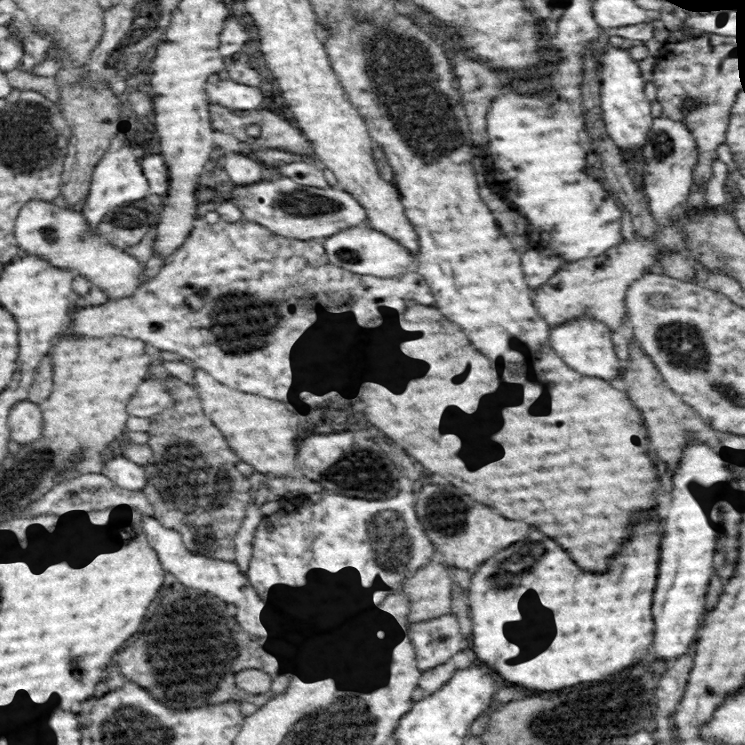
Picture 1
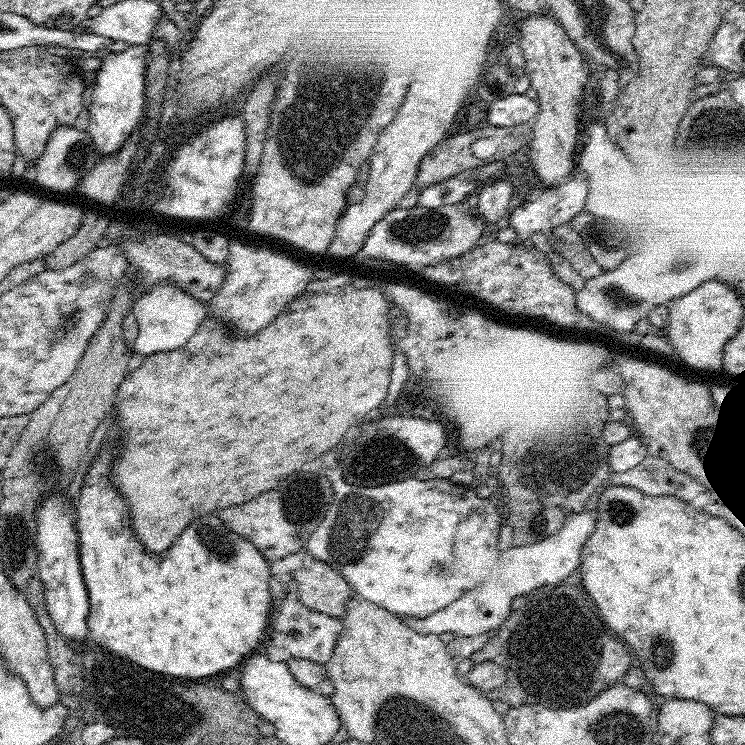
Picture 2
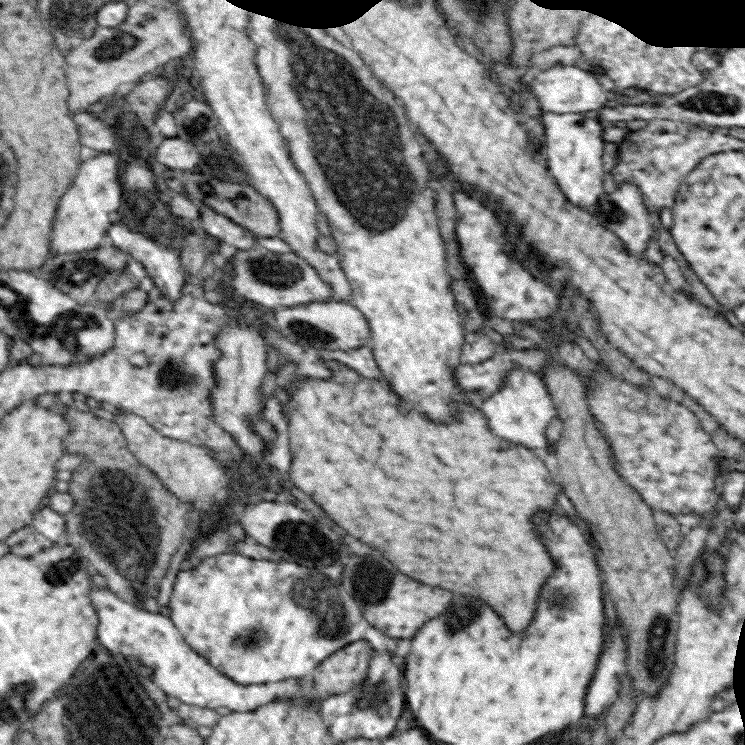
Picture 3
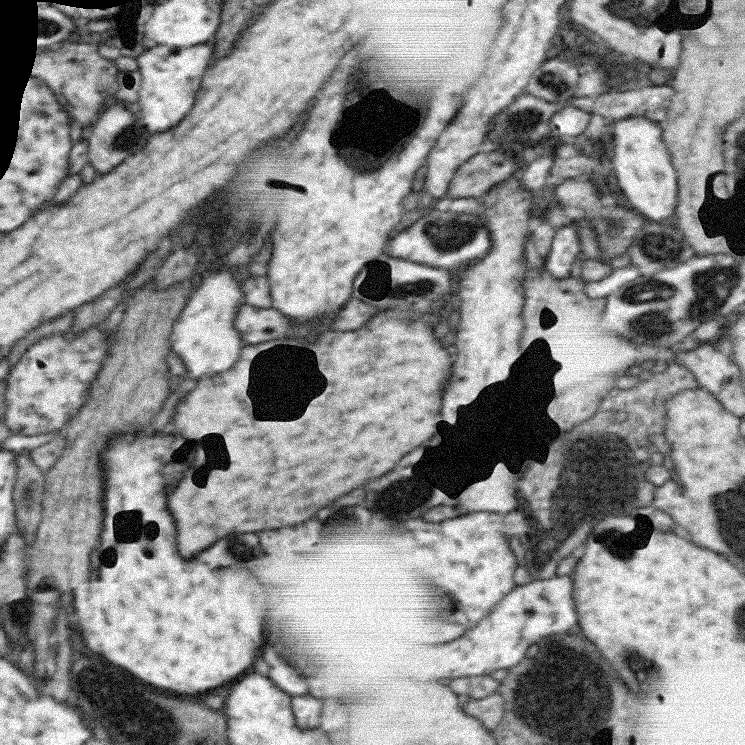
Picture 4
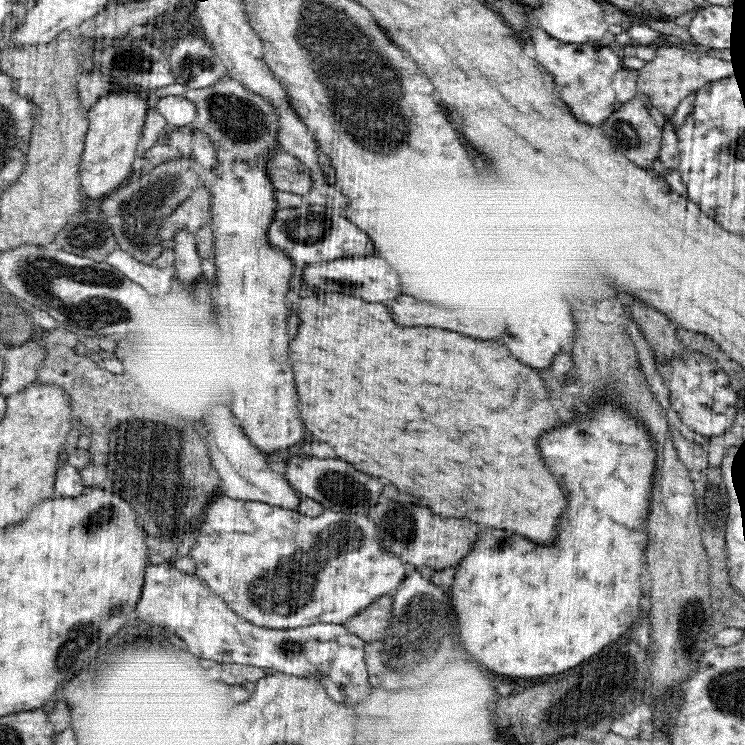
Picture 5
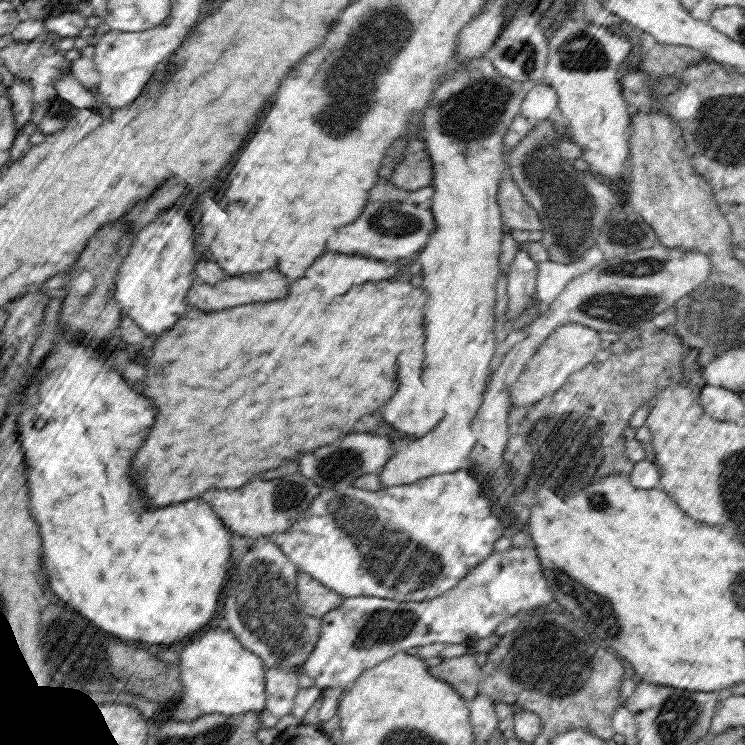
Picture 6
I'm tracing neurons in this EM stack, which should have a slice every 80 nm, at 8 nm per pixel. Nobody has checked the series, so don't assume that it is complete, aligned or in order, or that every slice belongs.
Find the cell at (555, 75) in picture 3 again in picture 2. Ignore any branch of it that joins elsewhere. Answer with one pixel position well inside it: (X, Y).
(132, 21)

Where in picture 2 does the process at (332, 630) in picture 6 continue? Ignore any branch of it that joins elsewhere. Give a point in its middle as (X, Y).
(518, 570)

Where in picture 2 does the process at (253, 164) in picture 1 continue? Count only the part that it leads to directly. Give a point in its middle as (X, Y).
(493, 198)

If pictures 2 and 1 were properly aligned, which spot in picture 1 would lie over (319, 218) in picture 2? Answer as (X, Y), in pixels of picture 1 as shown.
(419, 196)

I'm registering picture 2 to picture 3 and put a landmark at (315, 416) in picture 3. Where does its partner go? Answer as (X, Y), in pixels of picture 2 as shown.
(372, 324)

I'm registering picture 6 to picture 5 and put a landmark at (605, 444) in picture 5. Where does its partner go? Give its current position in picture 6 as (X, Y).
(83, 417)

